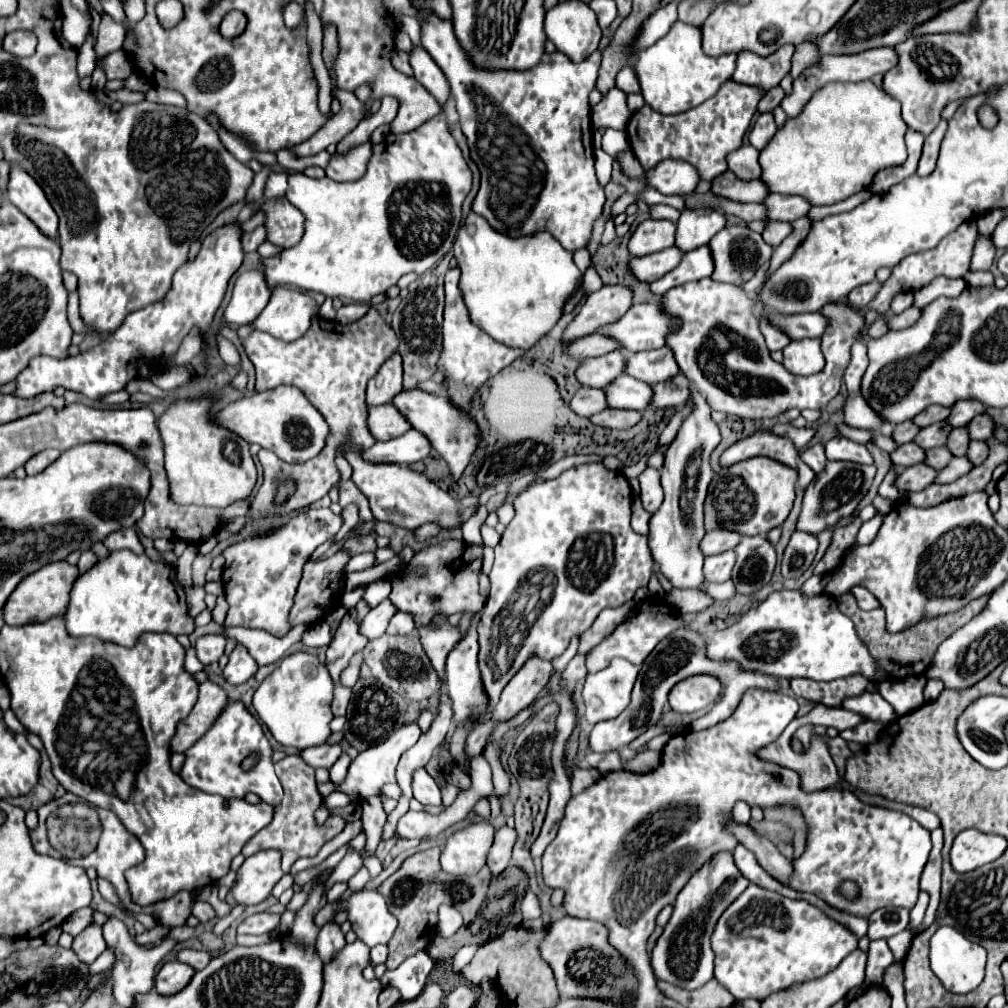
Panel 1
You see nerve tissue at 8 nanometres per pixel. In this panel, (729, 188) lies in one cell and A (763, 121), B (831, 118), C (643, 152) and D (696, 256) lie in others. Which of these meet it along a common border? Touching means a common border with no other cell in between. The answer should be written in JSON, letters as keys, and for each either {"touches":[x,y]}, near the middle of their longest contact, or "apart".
{"A":"apart","B":{"touches":[764,184]},"C":{"touches":[718,175]},"D":"apart"}

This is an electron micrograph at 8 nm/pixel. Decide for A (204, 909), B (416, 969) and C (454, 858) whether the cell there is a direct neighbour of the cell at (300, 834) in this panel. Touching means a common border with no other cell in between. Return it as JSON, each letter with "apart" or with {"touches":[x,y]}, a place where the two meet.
{"A":"apart","B":"apart","C":"apart"}

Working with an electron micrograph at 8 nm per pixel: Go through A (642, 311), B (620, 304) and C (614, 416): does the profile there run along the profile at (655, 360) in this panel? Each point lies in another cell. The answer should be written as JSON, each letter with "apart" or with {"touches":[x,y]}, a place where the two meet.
{"A":{"touches":[646,350]},"B":"apart","C":"apart"}

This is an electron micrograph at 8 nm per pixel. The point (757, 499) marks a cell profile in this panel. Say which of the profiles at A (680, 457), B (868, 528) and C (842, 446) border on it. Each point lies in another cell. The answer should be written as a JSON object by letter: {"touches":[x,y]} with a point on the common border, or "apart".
{"A":{"touches":[703,502]},"B":"apart","C":"apart"}

